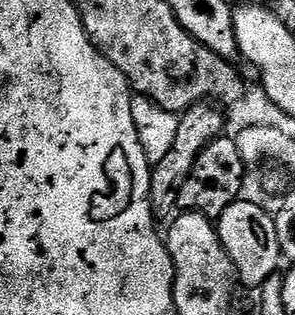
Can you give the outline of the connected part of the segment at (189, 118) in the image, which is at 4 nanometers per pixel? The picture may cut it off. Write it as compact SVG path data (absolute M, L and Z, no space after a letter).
M204 101L194 103L187 111L179 115L179 124L177 125L177 137L173 137L173 149L165 153L165 158L154 164L151 168L151 180L149 181L149 201L151 202L151 211L156 220L167 221L176 214L179 207L179 194L181 185L185 185L185 177L193 173L193 161L215 139L224 134L224 112L214 102Z

